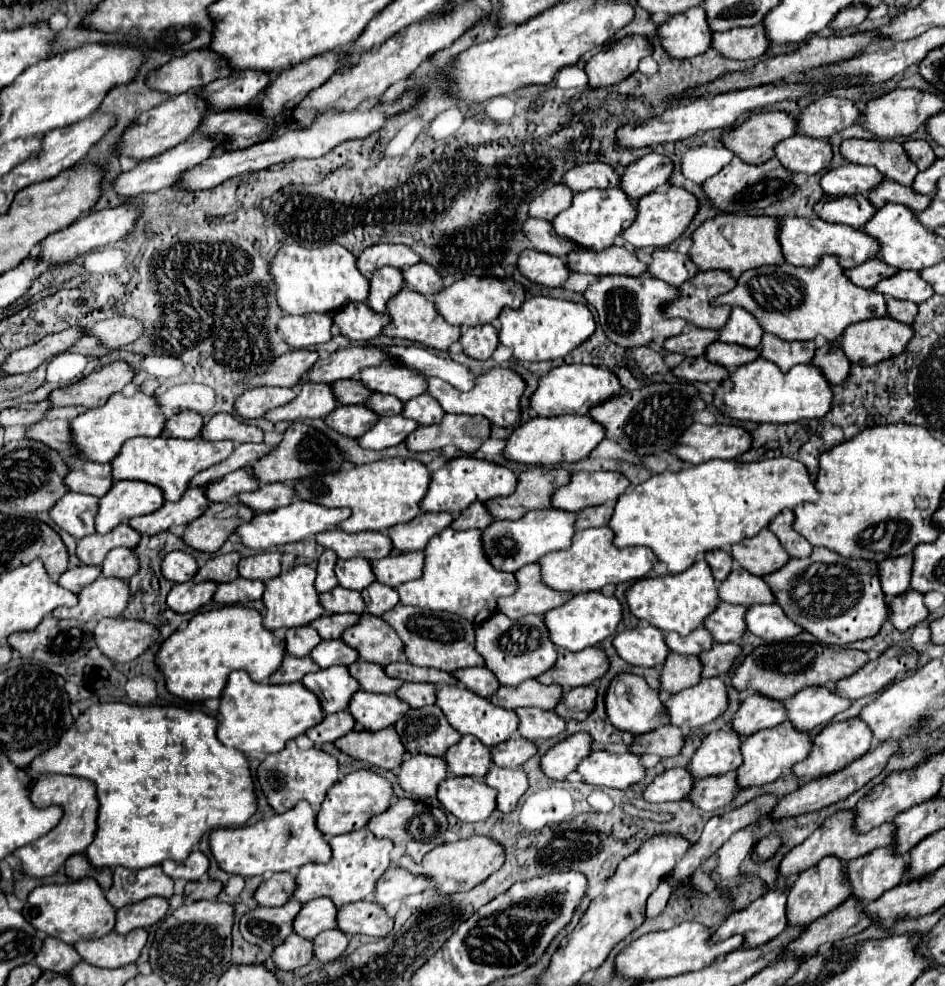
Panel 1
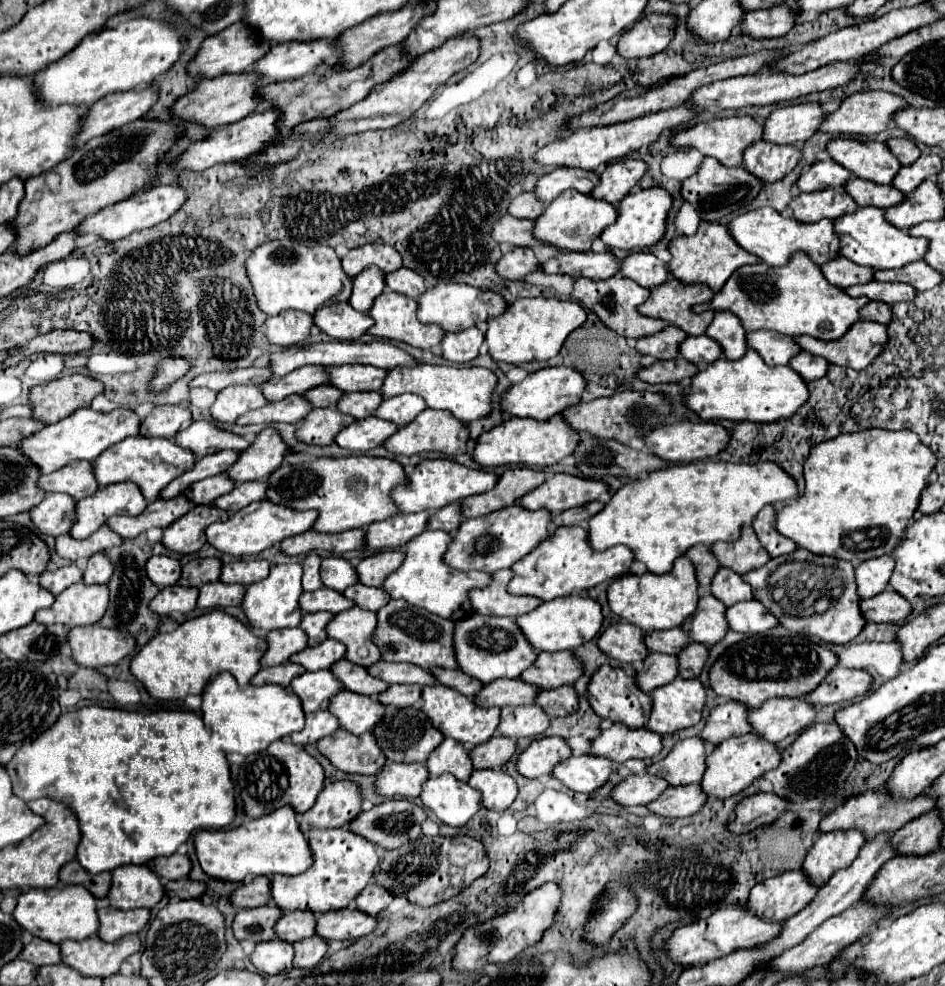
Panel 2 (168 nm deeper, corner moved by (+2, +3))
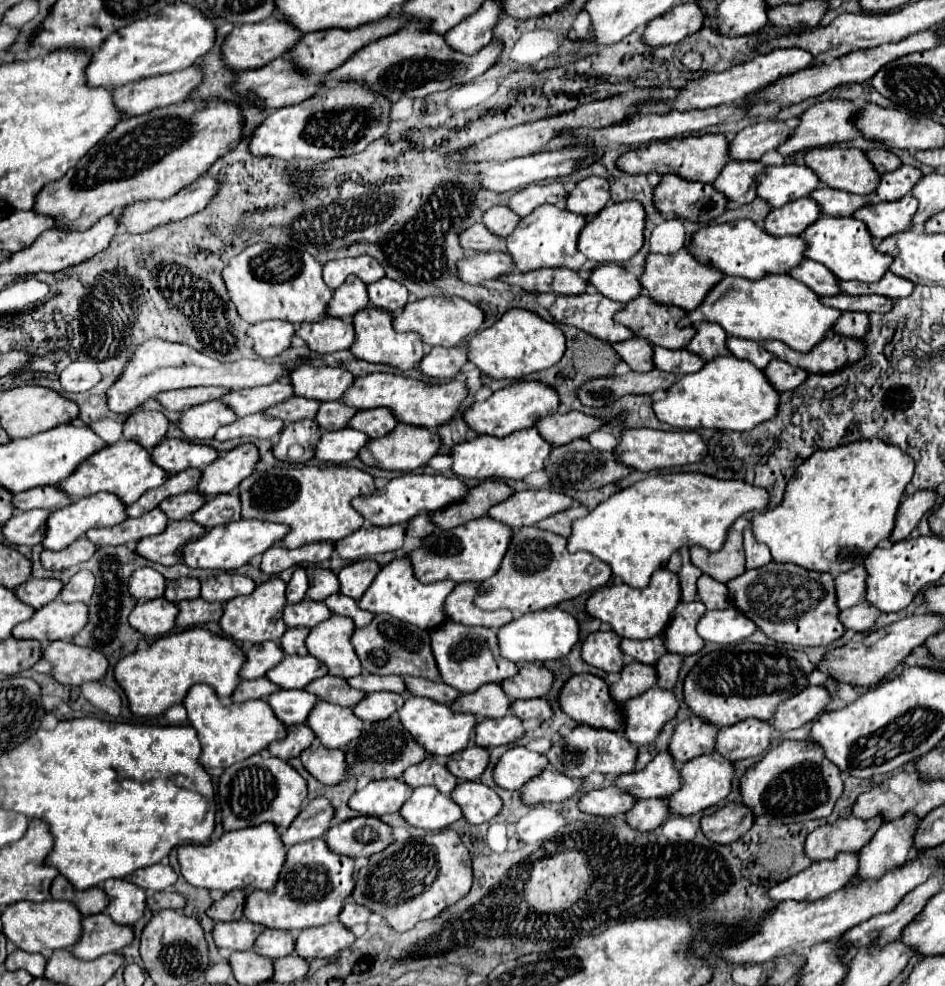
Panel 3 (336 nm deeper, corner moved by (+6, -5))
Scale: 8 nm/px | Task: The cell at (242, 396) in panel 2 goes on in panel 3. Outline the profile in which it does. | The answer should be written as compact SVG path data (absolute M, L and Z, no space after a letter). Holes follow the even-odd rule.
M206 401L206 403L190 407L188 411L182 413L180 429L192 441L210 439L210 437L214 437L214 433L220 425L234 423L236 419L238 419L238 415L234 411L230 411L230 407L226 407L226 403Z

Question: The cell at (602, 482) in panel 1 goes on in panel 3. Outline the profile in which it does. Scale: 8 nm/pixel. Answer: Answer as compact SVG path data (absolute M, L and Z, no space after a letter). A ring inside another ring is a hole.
M526 489L494 505L488 511L488 517L498 519L500 523L510 527L524 527L524 525L536 525L538 521L550 515L556 515L560 511L566 511L572 505L574 505L574 499L564 493Z

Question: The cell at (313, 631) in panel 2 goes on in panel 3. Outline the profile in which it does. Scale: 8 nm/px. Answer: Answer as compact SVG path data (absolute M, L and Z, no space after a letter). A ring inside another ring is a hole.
M306 627L288 629L286 635L282 635L282 639L280 639L280 647L284 649L286 655L308 655L308 649L304 643L308 633L310 633L310 629L306 629Z

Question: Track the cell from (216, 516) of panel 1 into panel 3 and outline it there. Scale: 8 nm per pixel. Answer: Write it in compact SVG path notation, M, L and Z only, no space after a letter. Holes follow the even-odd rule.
M192 519L170 521L166 531L154 537L146 537L138 543L136 553L148 561L162 565L176 565L182 561L182 547L206 533L206 527Z

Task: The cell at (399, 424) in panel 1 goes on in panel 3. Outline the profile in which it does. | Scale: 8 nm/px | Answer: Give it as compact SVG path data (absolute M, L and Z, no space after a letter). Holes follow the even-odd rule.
M346 427L342 431L326 431L316 447L316 459L322 463L348 463L354 457L358 457L360 449L368 443L370 439L352 427Z

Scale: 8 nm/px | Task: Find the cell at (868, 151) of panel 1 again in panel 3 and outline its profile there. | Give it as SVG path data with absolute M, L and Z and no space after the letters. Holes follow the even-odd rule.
M822 147L810 149L804 163L820 175L822 183L856 195L870 195L880 183L880 173L874 169L862 149Z

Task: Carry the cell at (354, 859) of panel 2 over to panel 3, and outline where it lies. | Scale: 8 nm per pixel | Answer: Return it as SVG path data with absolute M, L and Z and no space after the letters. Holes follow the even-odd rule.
M312 839L298 843L288 849L286 865L282 867L280 881L272 891L252 891L246 897L244 917L252 923L262 923L268 929L288 929L302 931L306 927L318 927L334 921L344 899L354 891L354 867L356 859L346 855L336 855L330 851L324 839ZM320 875L326 875L326 885L320 893Z

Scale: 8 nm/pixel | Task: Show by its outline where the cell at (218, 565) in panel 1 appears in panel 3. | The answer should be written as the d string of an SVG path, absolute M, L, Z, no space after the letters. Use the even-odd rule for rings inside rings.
M180 577L180 579L168 581L164 597L172 603L180 603L184 599L196 599L200 597L200 581L194 577Z

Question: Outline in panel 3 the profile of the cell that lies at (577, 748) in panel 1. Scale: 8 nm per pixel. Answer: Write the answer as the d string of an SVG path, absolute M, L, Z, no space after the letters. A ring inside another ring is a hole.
M526 747L508 749L494 767L494 781L504 789L522 789L534 775L540 775L548 767L548 759L542 753L528 751Z

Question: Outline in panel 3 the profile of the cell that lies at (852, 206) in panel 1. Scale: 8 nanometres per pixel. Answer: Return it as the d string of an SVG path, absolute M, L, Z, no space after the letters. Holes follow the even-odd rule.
M810 197L798 199L794 203L786 203L786 207L772 209L764 221L764 229L770 235L802 235L816 219L820 219L822 211L818 203Z

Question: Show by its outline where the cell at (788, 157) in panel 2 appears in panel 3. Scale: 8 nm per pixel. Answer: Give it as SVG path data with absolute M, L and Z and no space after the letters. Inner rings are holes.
M730 161L714 181L718 189L736 203L752 203L756 199L756 179L766 171L762 161Z

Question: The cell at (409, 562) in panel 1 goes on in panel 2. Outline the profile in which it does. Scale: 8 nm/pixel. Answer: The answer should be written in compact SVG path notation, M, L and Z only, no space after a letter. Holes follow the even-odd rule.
M380 551L376 555L370 555L356 565L358 581L368 587L382 587L384 579L400 567L402 559L402 551Z

